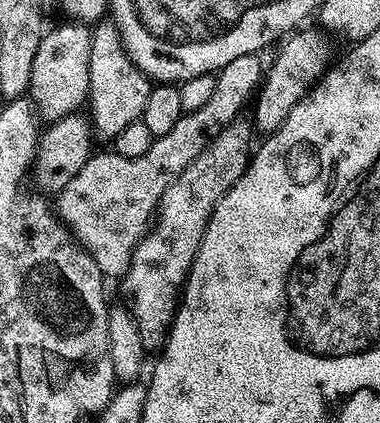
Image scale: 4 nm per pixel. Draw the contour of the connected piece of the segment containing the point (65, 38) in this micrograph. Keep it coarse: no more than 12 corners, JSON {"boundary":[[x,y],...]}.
{"boundary":[[91,29],[42,36],[28,96],[49,123],[89,95]]}

